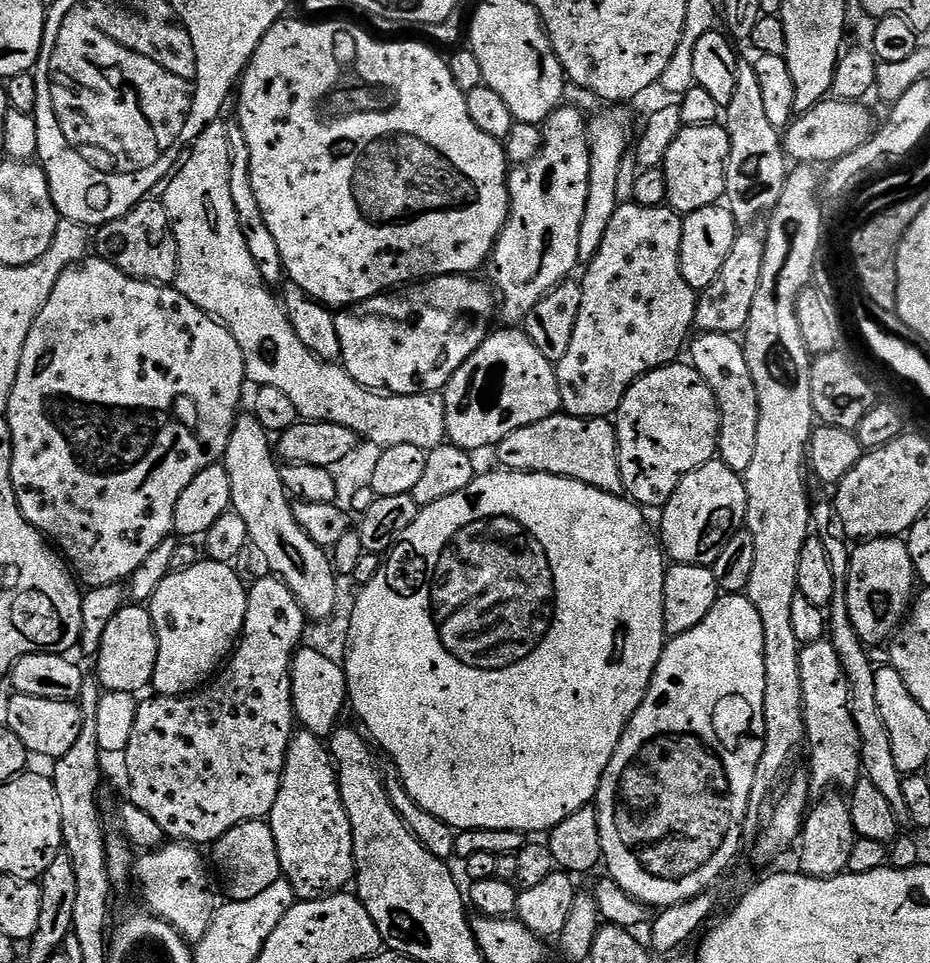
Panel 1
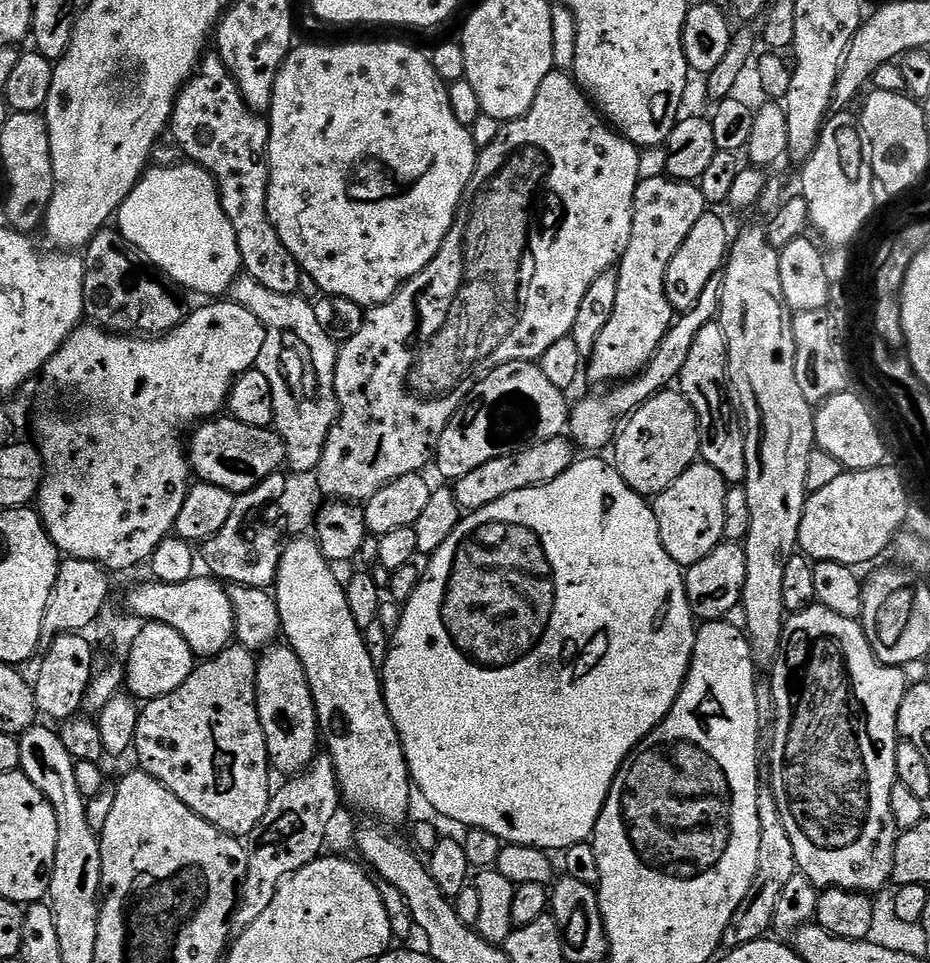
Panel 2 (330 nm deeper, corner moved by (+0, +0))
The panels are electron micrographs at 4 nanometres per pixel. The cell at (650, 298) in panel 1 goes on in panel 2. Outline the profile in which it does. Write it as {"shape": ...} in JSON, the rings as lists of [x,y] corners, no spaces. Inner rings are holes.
{"shape":[[[663,175],[641,180],[636,188],[630,242],[618,265],[620,277],[614,314],[610,314],[610,322],[598,334],[598,342],[594,342],[592,355],[586,360],[586,376],[596,386],[631,380],[654,358],[662,338],[666,338],[674,323],[674,309],[666,298],[666,270],[682,242],[686,242],[686,234],[694,230],[694,222],[705,211],[706,201],[699,183]]]}

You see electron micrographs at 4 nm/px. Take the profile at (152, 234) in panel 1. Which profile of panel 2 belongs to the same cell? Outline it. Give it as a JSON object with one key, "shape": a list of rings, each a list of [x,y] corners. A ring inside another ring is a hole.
{"shape":[[[101,230],[83,249],[84,257],[84,311],[91,323],[113,334],[143,334],[148,338],[163,336],[178,327],[186,315],[186,307],[180,301],[181,289],[167,274],[146,259],[135,246],[126,242],[119,231]]]}

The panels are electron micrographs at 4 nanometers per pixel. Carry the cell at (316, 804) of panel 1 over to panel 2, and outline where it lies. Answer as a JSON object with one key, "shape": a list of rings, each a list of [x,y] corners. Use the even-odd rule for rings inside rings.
{"shape":[[[277,642],[259,653],[256,662],[256,705],[268,747],[271,767],[284,774],[299,774],[312,765],[322,740],[316,703],[306,678],[306,670],[287,643]]]}

